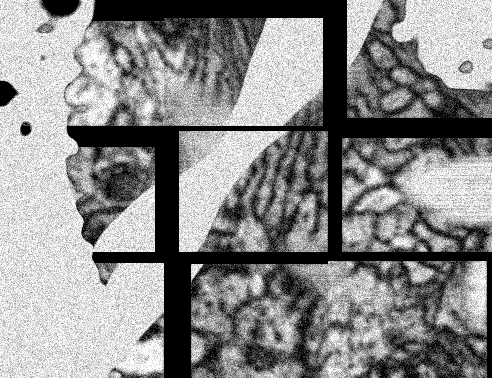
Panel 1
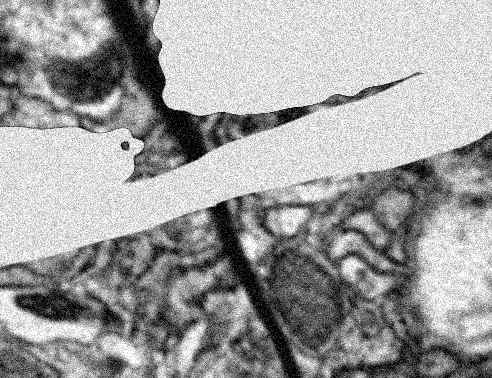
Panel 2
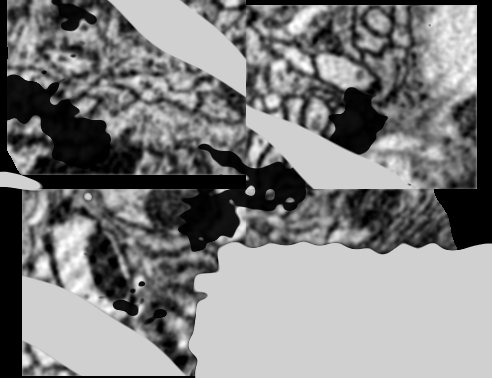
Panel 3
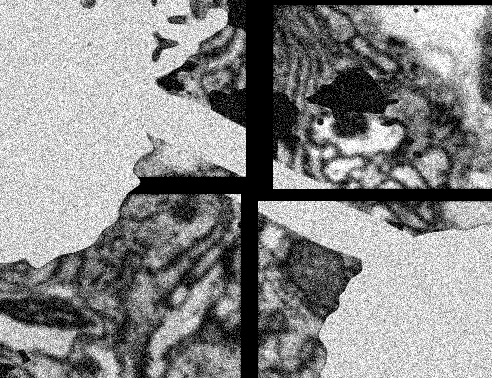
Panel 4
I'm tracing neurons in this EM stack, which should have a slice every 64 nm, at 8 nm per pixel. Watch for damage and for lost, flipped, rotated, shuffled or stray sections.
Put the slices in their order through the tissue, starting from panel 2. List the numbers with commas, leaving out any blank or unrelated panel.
2, 4, 3, 1

